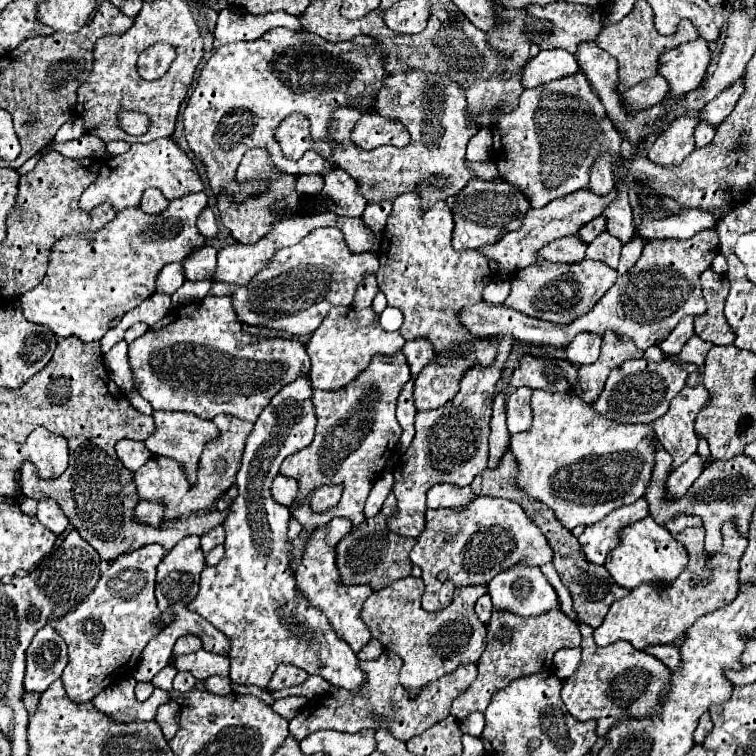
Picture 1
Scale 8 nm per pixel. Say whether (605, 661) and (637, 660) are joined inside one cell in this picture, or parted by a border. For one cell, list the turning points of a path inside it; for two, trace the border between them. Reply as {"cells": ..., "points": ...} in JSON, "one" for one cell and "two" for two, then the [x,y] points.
{"cells":"one","points":[[622,666]]}

